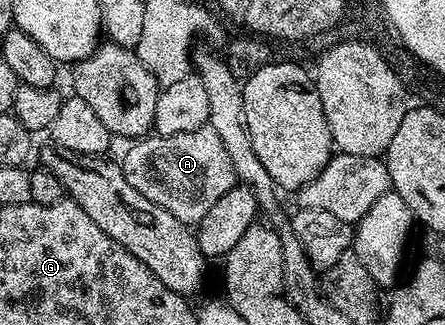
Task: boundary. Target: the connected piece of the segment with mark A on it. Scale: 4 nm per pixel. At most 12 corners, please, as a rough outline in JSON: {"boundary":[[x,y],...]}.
{"boundary":[[204,127],[121,157],[145,199],[194,226],[237,178]]}

